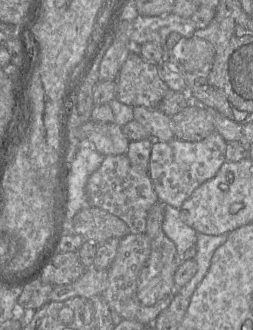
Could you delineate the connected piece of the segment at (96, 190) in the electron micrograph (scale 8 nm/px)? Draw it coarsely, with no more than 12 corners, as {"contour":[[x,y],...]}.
{"contour":[[104,156],[88,178],[90,206],[145,233],[158,202],[148,171]]}

